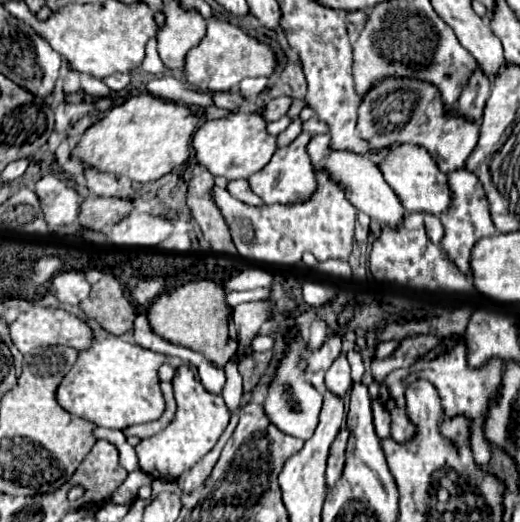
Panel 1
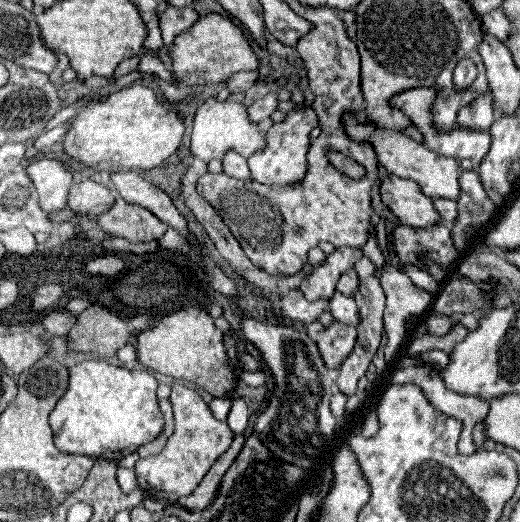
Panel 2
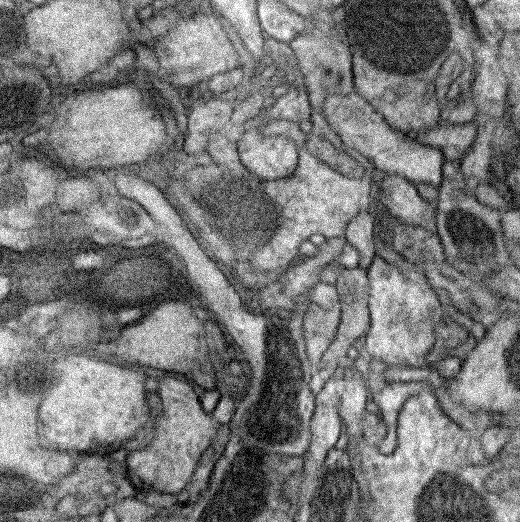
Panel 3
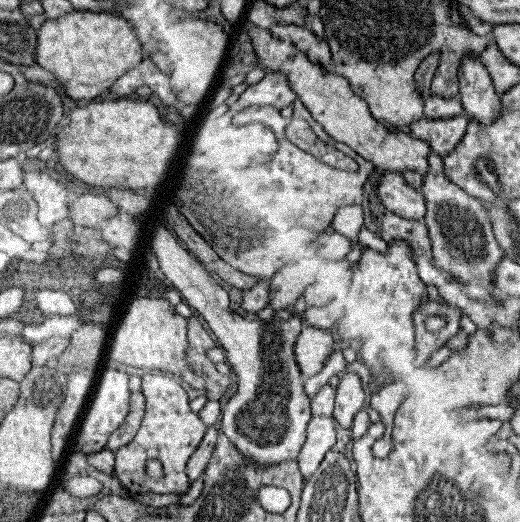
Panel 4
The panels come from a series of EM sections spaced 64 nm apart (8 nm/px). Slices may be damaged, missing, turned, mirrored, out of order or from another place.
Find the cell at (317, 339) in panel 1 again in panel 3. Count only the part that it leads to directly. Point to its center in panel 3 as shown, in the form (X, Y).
(325, 321)

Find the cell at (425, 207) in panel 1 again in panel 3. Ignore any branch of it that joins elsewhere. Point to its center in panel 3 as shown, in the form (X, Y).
(392, 153)

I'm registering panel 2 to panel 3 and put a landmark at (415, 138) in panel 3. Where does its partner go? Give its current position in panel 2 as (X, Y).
(427, 147)

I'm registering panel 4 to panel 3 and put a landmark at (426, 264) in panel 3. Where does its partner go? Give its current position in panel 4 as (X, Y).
(415, 255)

